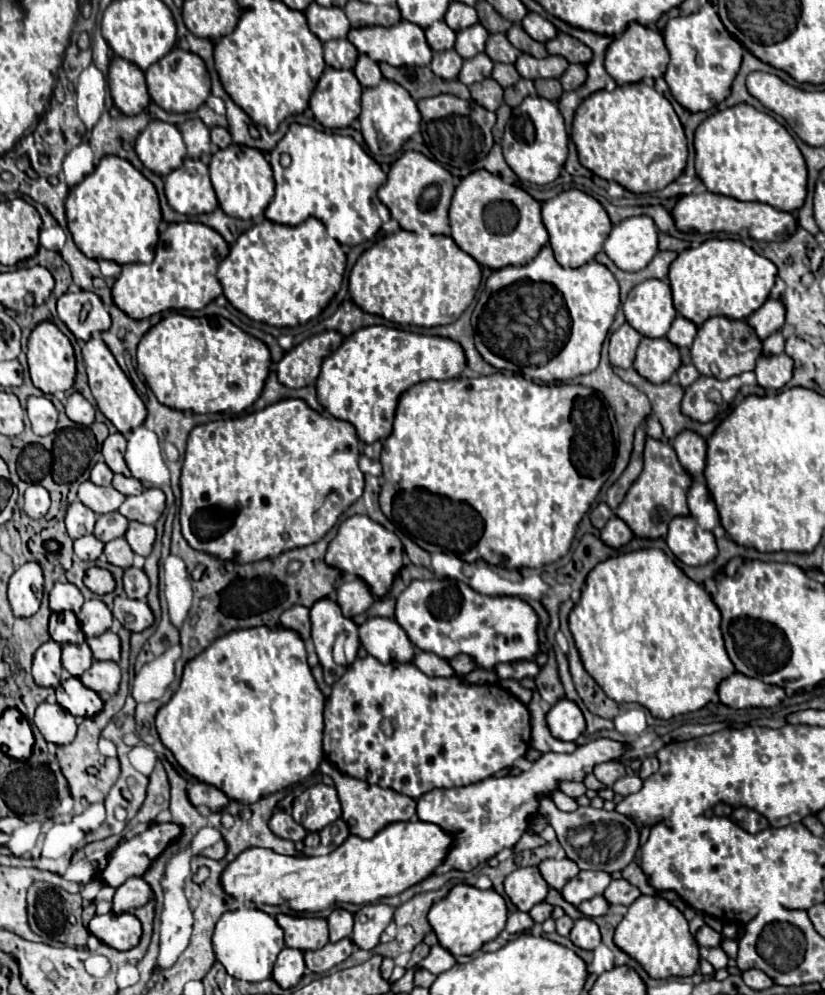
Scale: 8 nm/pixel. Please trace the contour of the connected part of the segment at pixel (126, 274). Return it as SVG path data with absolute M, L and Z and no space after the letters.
M173 222L159 236L157 254L151 264L125 264L113 284L113 302L131 318L149 318L163 310L201 310L223 294L217 280L217 266L227 256L229 244L199 222Z

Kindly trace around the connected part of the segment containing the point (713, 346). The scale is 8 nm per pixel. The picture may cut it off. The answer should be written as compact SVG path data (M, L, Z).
M713 316L705 324L699 326L695 342L691 346L691 358L695 368L717 380L727 380L731 376L739 376L747 370L755 370L759 356L763 354L763 342L755 336L755 330L743 320L731 320L727 316Z

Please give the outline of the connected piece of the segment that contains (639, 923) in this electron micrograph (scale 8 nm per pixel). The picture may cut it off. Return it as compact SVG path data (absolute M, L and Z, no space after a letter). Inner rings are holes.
M641 894L615 928L615 944L635 958L653 978L691 976L699 968L699 948L679 908L659 896Z

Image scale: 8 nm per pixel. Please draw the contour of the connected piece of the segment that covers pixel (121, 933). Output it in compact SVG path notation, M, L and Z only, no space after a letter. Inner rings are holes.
M109 912L95 916L89 922L89 932L115 950L131 950L135 948L135 944L139 944L143 930L135 914Z

